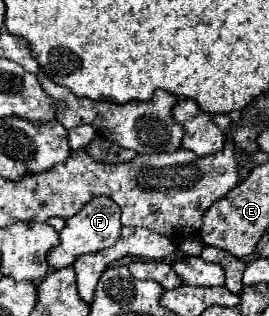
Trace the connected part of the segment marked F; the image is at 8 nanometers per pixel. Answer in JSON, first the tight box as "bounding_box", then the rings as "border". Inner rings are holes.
{"bounding_box":[46,196,122,270],"border":[[[104,196],[92,198],[92,202],[88,202],[76,216],[66,220],[66,226],[60,232],[60,244],[50,250],[46,260],[56,270],[64,268],[64,266],[72,266],[76,256],[112,246],[120,238],[120,228],[122,228],[120,206],[116,206],[116,202],[112,202],[110,198],[104,198]]]}

